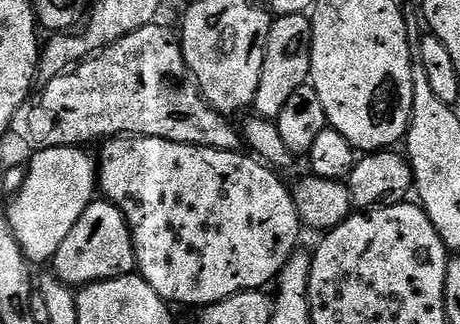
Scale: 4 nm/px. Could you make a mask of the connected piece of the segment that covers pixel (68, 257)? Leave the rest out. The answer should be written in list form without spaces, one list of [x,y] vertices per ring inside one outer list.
[[[95,200],[79,216],[75,228],[71,228],[59,244],[59,252],[55,252],[51,263],[52,273],[60,281],[70,288],[80,288],[88,286],[91,282],[111,282],[124,279],[134,273],[137,265],[137,251],[133,248],[133,236],[129,233],[129,223],[121,214],[120,208],[114,206],[108,200]]]

